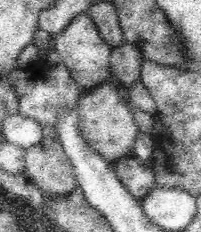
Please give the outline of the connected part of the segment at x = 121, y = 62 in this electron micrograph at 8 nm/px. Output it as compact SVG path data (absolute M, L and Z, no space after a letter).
M125 42L112 47L109 67L111 75L117 77L117 85L121 91L128 90L140 79L140 69L144 60L141 49L133 44Z

